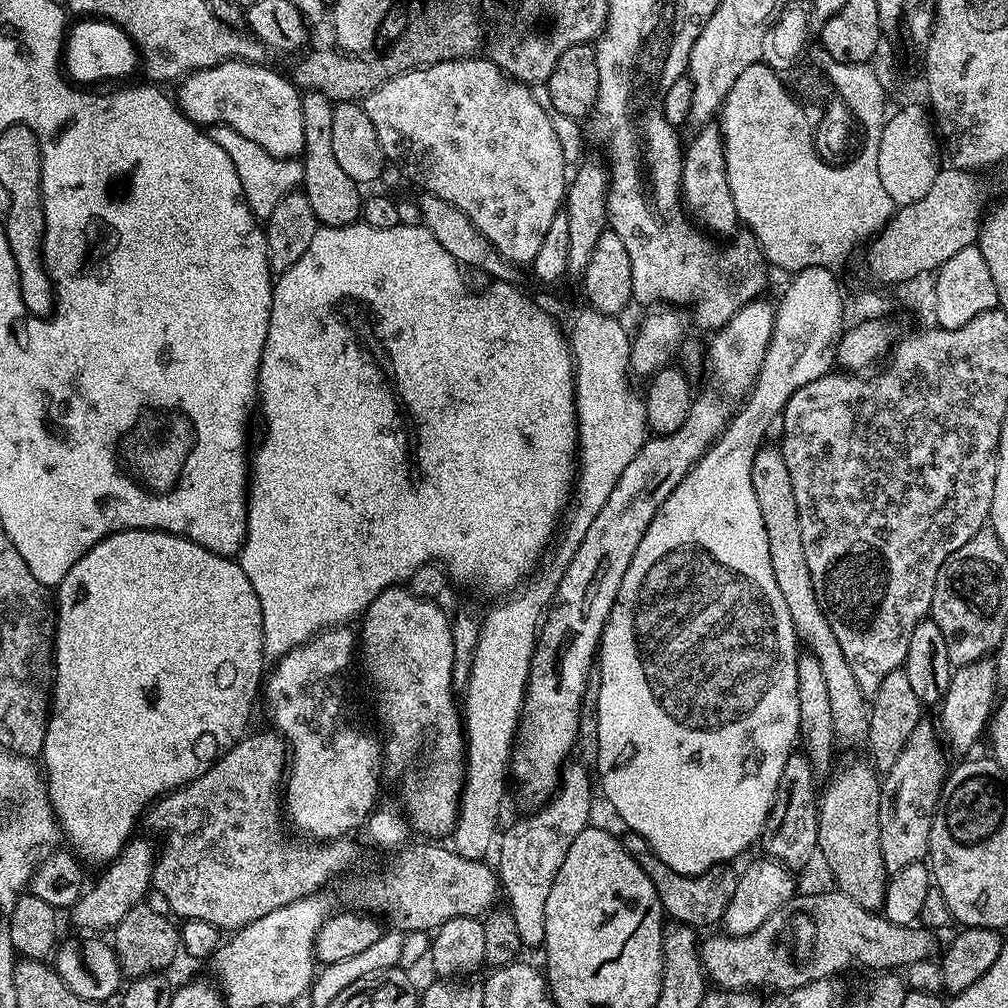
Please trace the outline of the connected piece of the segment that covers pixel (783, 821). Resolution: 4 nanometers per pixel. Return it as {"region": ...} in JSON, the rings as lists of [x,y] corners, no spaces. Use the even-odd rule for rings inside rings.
{"region":[[[802,754],[789,756],[786,766],[782,766],[782,778],[778,778],[778,790],[775,798],[772,799],[772,808],[768,811],[764,828],[760,832],[758,844],[759,847],[764,847],[763,855],[767,859],[783,865],[788,870],[806,867],[811,862],[812,855],[815,857],[818,852],[818,794],[814,792],[816,786],[812,780],[814,781],[814,773],[808,764],[808,760]]]}

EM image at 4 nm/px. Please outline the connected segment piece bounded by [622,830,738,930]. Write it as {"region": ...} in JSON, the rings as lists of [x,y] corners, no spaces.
{"region":[[[631,830],[623,834],[625,835],[622,836],[624,849],[630,854],[630,858],[634,858],[634,862],[638,862],[646,878],[650,878],[660,899],[660,905],[664,907],[669,917],[684,924],[691,924],[697,930],[703,929],[703,924],[716,923],[717,925],[723,919],[724,910],[730,898],[734,896],[734,886],[738,875],[737,869],[732,869],[731,863],[716,864],[713,868],[706,869],[700,876],[683,876],[670,870],[670,866],[666,866],[666,862],[658,858],[658,854],[646,842],[646,838],[642,838],[642,834]]]}

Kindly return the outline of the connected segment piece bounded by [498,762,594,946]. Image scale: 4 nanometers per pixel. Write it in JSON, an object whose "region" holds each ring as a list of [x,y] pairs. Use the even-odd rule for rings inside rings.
{"region":[[[575,762],[569,763],[567,768],[563,771],[562,774],[562,785],[560,786],[556,796],[552,798],[543,808],[543,810],[537,811],[530,820],[524,820],[521,824],[516,824],[508,833],[501,835],[498,840],[498,848],[500,844],[500,868],[498,867],[498,884],[502,889],[503,895],[504,892],[508,895],[508,905],[506,905],[507,911],[511,913],[511,916],[514,920],[514,926],[518,932],[518,938],[520,939],[521,945],[528,946],[528,944],[536,944],[536,946],[543,945],[544,935],[546,934],[546,898],[550,898],[550,886],[554,886],[554,878],[558,874],[558,870],[562,866],[562,862],[566,858],[566,850],[570,850],[571,844],[574,842],[574,838],[578,838],[578,834],[582,834],[582,830],[586,827],[589,827],[590,820],[588,820],[588,815],[592,812],[592,790],[594,788],[588,782],[588,772],[580,764],[575,764]]]}

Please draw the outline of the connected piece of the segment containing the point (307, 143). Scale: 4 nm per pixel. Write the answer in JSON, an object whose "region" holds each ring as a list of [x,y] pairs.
{"region":[[[311,92],[303,97],[302,126],[304,127],[304,191],[310,198],[310,206],[314,206],[317,221],[325,228],[344,228],[347,224],[355,224],[362,216],[361,185],[355,184],[338,166],[338,158],[334,158],[334,134],[332,133],[333,101]]]}

